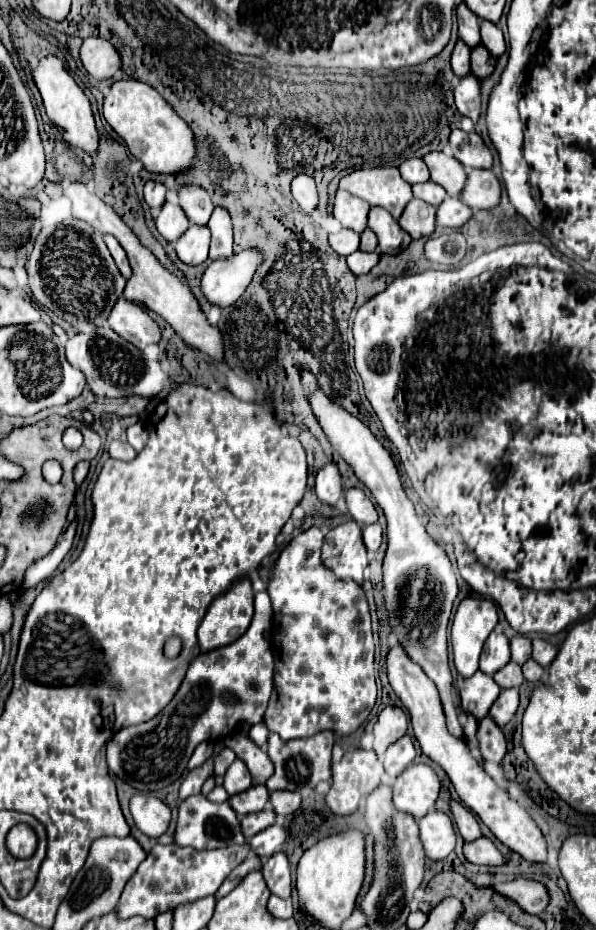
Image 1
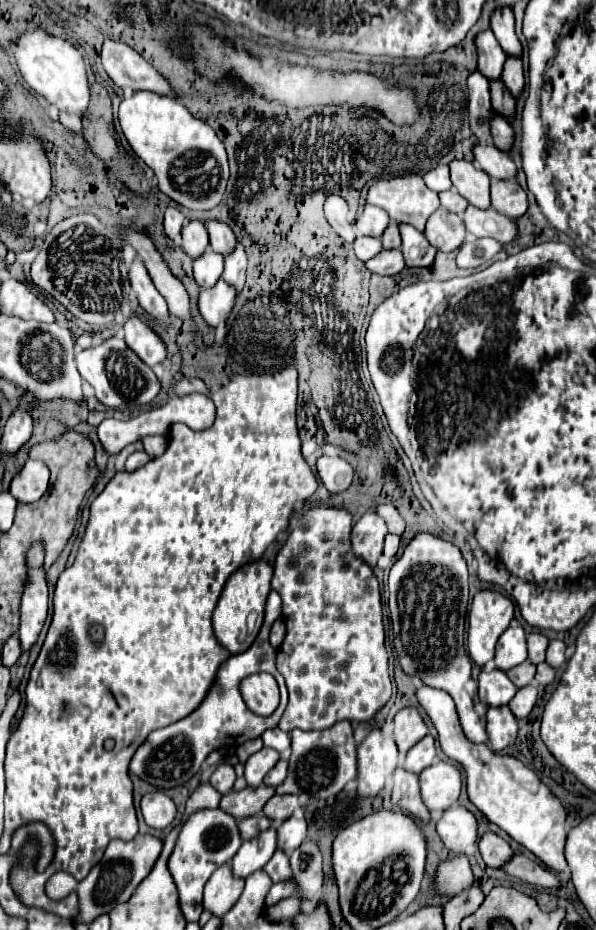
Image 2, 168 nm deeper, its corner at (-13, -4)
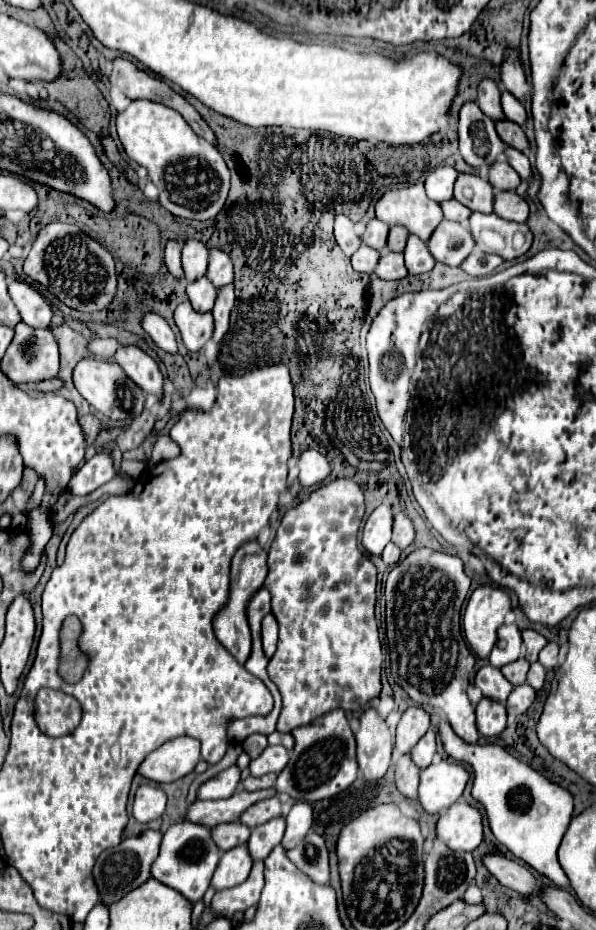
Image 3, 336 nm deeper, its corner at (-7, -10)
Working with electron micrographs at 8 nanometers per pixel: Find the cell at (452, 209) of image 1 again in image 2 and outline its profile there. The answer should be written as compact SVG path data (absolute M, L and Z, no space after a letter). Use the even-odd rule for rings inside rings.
M468 205L464 213L464 223L470 235L474 237L490 237L496 239L502 245L512 243L518 237L518 227L516 221L500 215L496 209L478 209Z

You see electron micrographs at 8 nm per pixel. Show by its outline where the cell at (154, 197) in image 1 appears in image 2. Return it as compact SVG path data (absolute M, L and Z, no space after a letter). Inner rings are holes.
M168 207L166 209L166 215L164 215L164 229L166 229L166 235L174 241L174 243L180 243L180 231L182 227L186 225L186 217L176 209L176 207Z

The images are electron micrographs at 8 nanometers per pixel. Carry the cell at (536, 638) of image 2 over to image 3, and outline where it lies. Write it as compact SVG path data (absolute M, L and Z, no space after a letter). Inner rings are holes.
M526 629L526 631L522 631L522 639L524 639L524 647L526 647L526 655L524 655L526 661L528 663L536 663L538 661L538 653L548 643L546 637L542 637L540 633L536 633L532 629Z

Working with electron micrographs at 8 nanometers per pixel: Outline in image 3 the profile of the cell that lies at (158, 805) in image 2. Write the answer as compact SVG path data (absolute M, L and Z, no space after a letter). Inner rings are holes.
M152 785L138 787L134 795L134 807L132 807L136 821L150 823L154 819L160 819L164 813L164 807L166 807L166 793L162 789Z

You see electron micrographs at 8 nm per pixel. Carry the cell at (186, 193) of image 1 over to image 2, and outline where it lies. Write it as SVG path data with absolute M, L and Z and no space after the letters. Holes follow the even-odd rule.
M208 221L206 223L206 229L208 229L208 235L210 235L210 247L214 253L220 253L220 255L230 255L236 247L236 237L232 233L232 229L222 223L222 221Z

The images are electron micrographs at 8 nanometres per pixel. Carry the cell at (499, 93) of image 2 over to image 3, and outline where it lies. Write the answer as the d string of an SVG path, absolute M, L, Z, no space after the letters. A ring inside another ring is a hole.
M500 119L500 123L496 123L496 131L498 131L500 139L506 145L510 145L510 147L514 147L518 151L528 149L528 139L526 139L522 127L516 125L516 123L512 123L510 119Z

